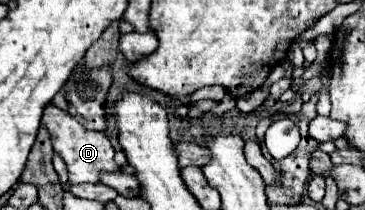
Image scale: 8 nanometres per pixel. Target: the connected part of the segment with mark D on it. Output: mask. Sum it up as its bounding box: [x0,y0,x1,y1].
[42,104,118,184]

